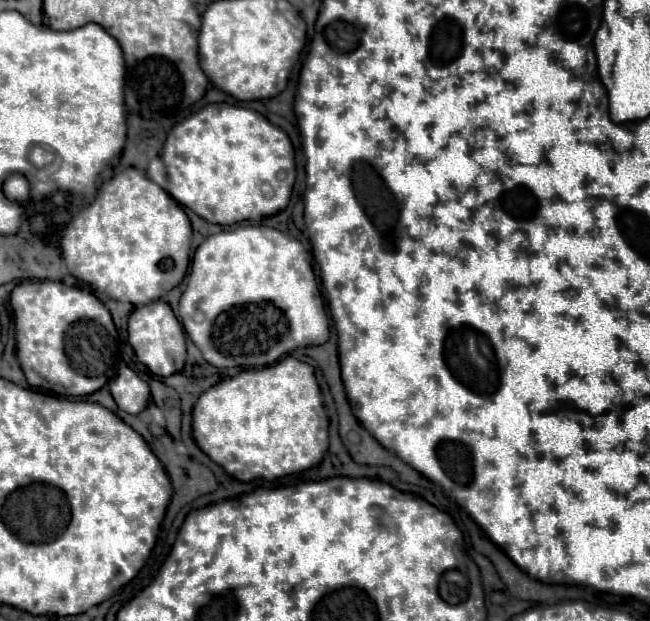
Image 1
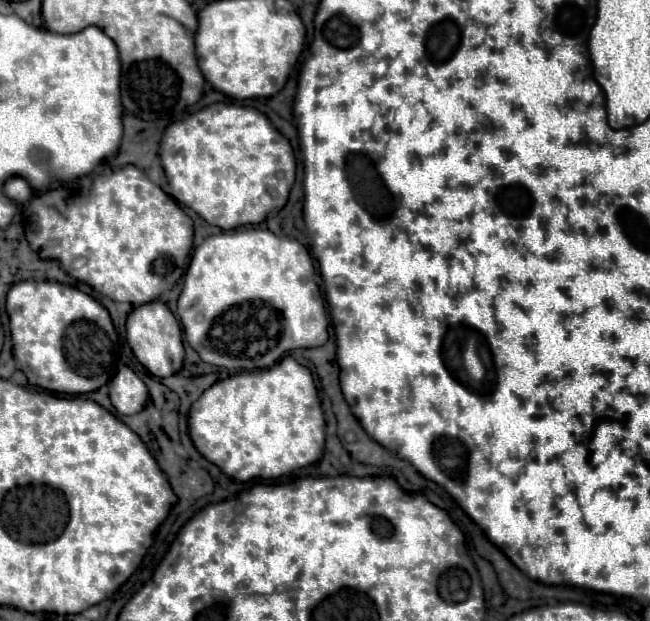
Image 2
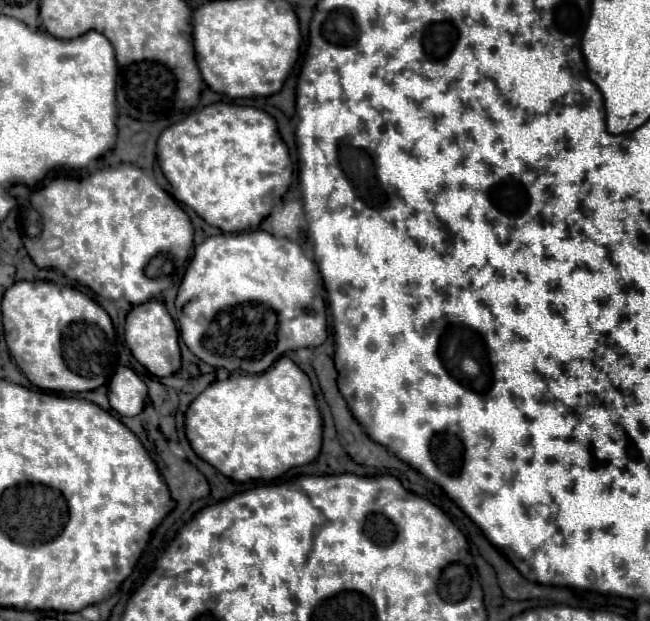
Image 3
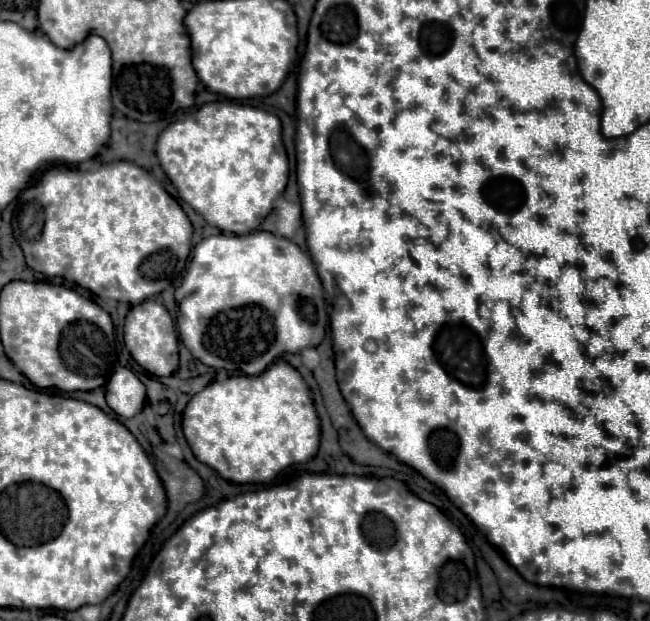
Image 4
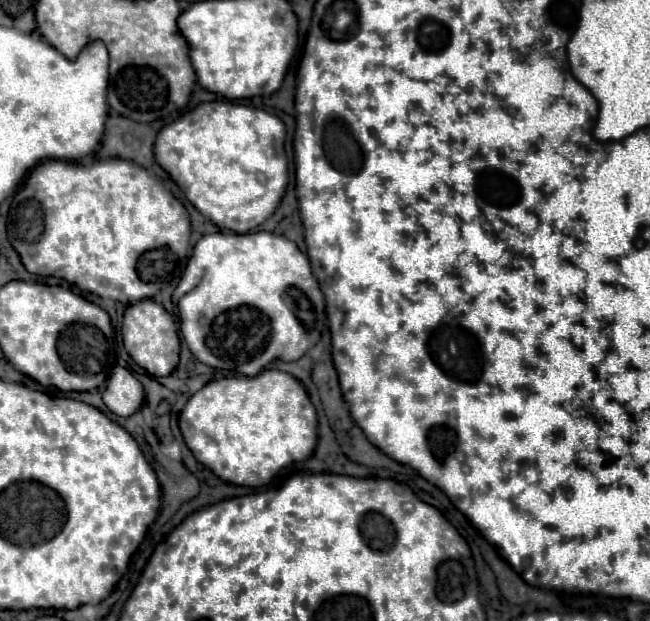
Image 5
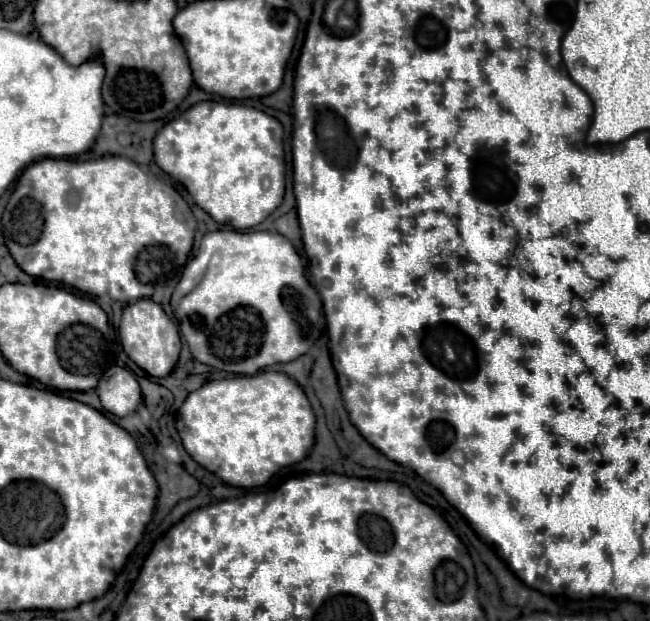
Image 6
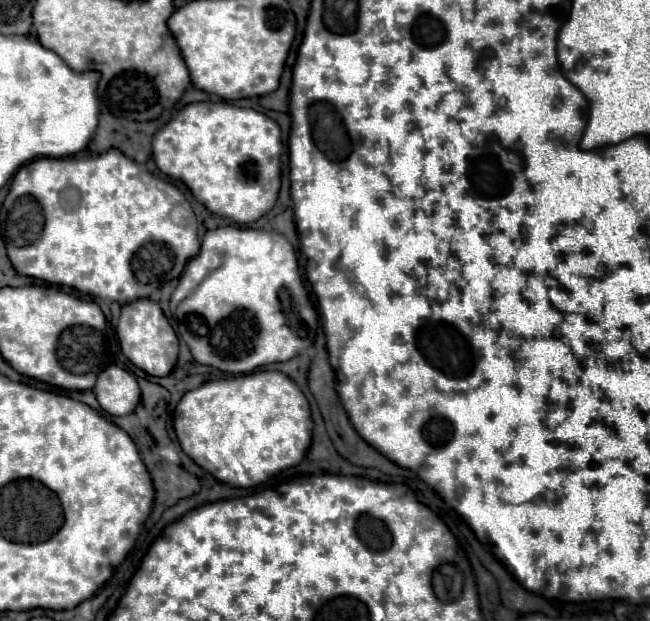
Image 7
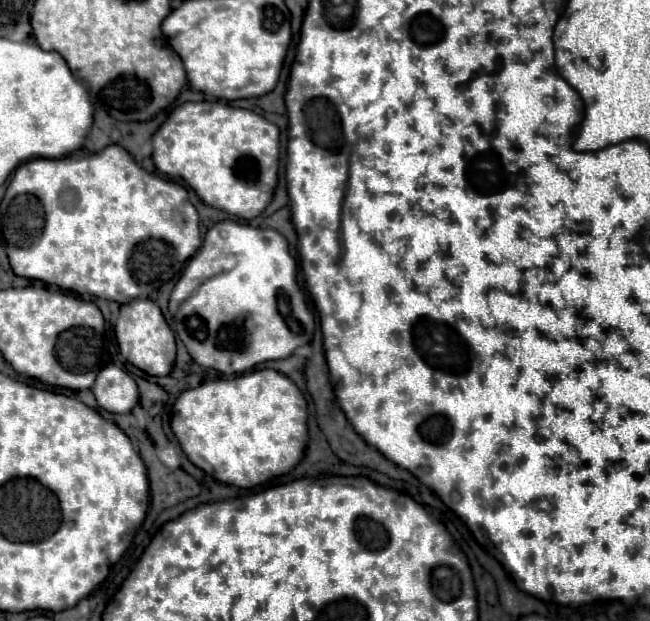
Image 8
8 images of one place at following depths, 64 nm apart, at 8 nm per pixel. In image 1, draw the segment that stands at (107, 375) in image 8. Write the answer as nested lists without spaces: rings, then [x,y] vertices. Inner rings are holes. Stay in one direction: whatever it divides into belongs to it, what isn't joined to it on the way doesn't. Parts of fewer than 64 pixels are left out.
[[[128,366],[120,368],[116,378],[110,380],[108,388],[110,388],[110,394],[116,400],[118,408],[128,414],[142,412],[150,398],[148,384],[144,380],[140,380],[138,374],[134,370],[130,370]]]

